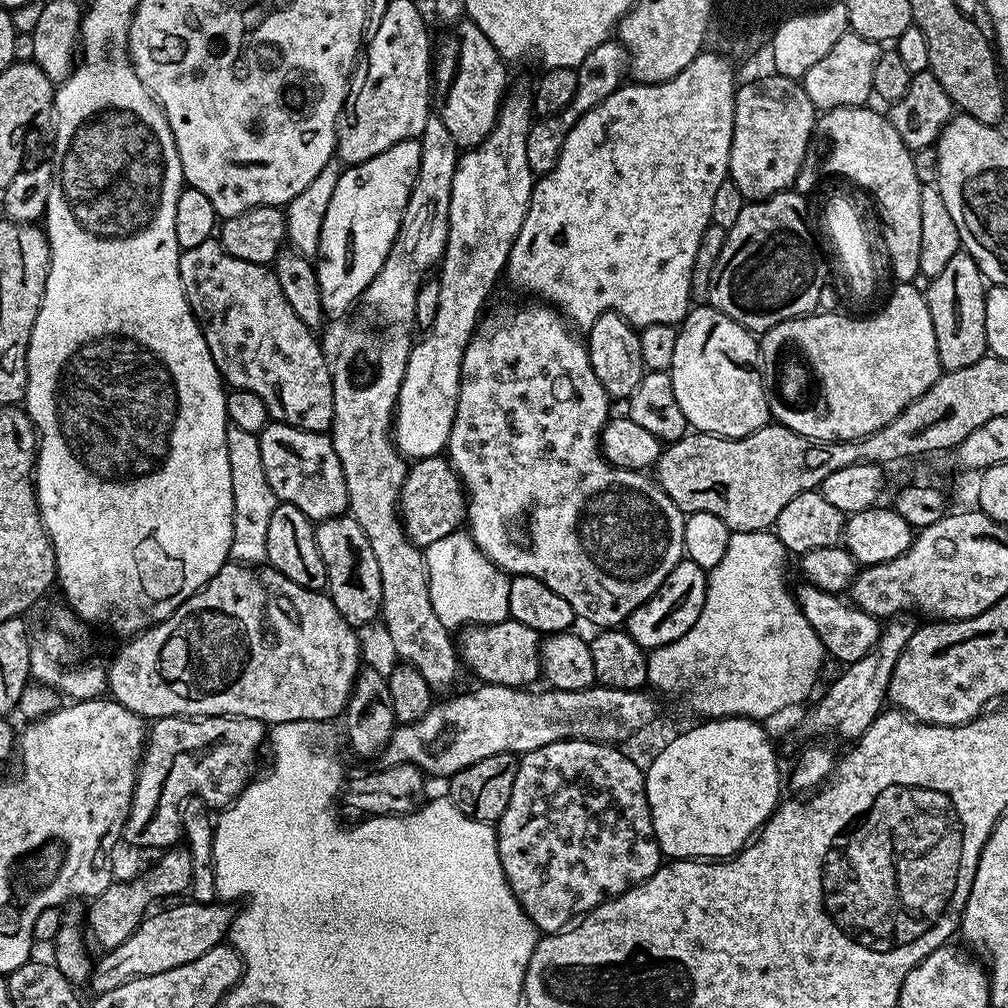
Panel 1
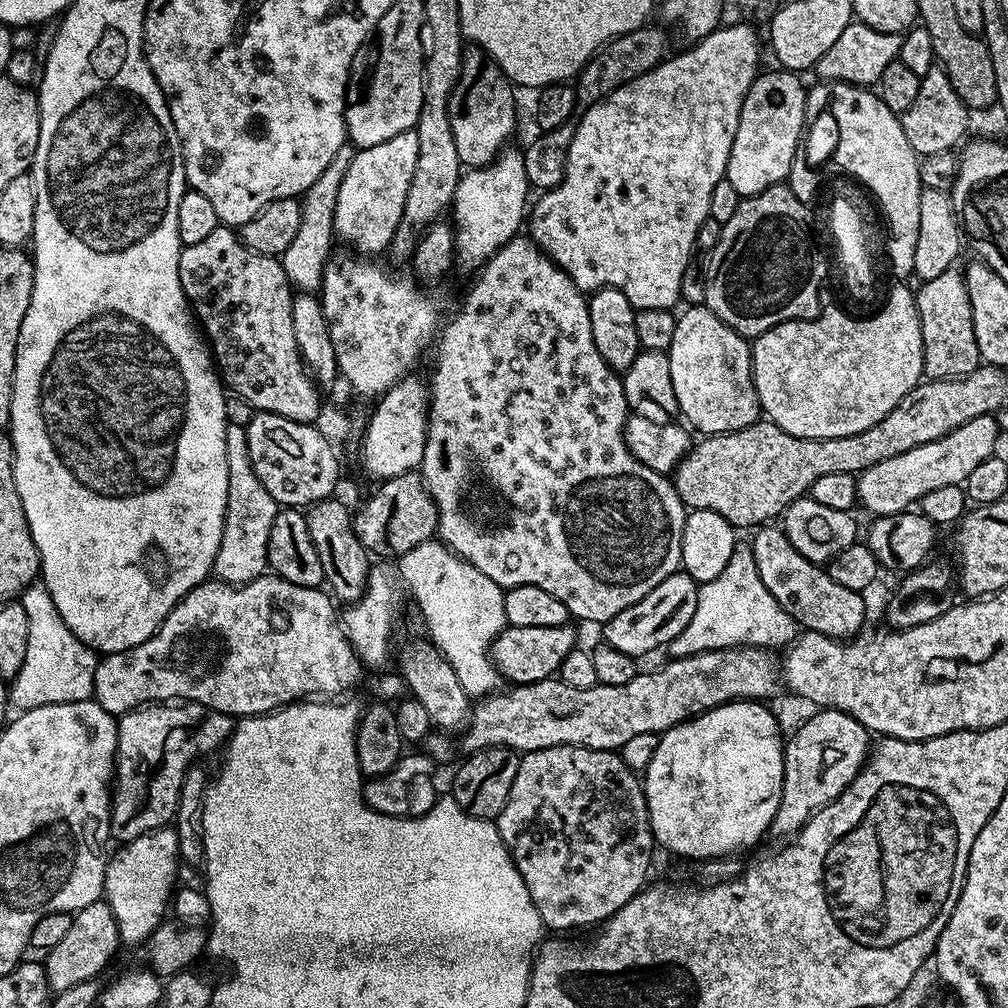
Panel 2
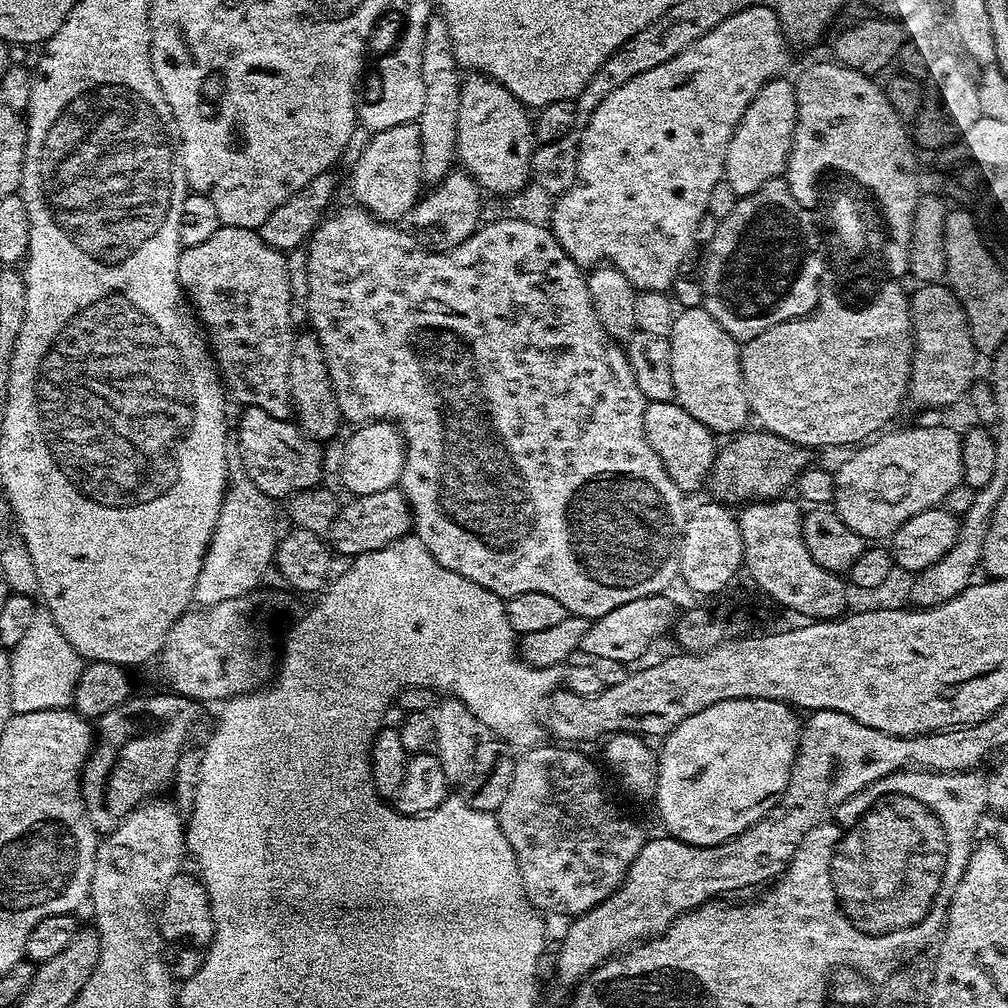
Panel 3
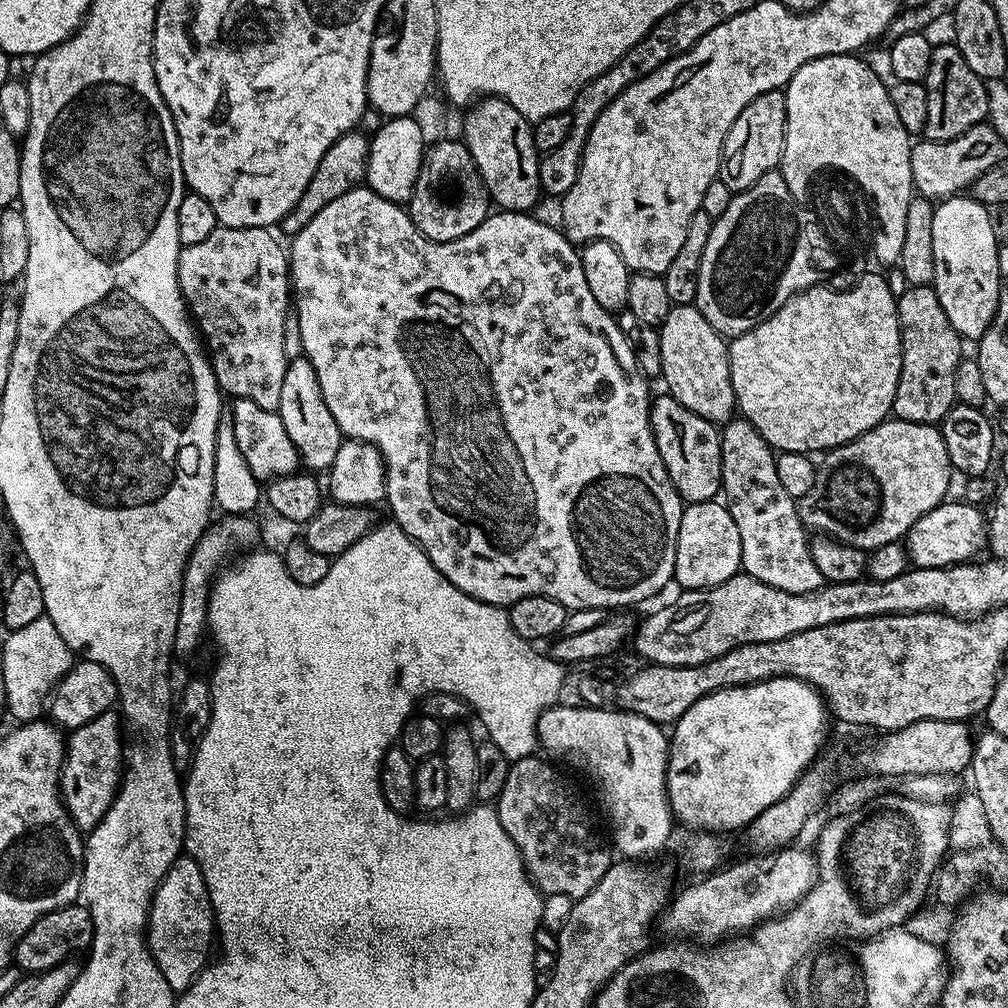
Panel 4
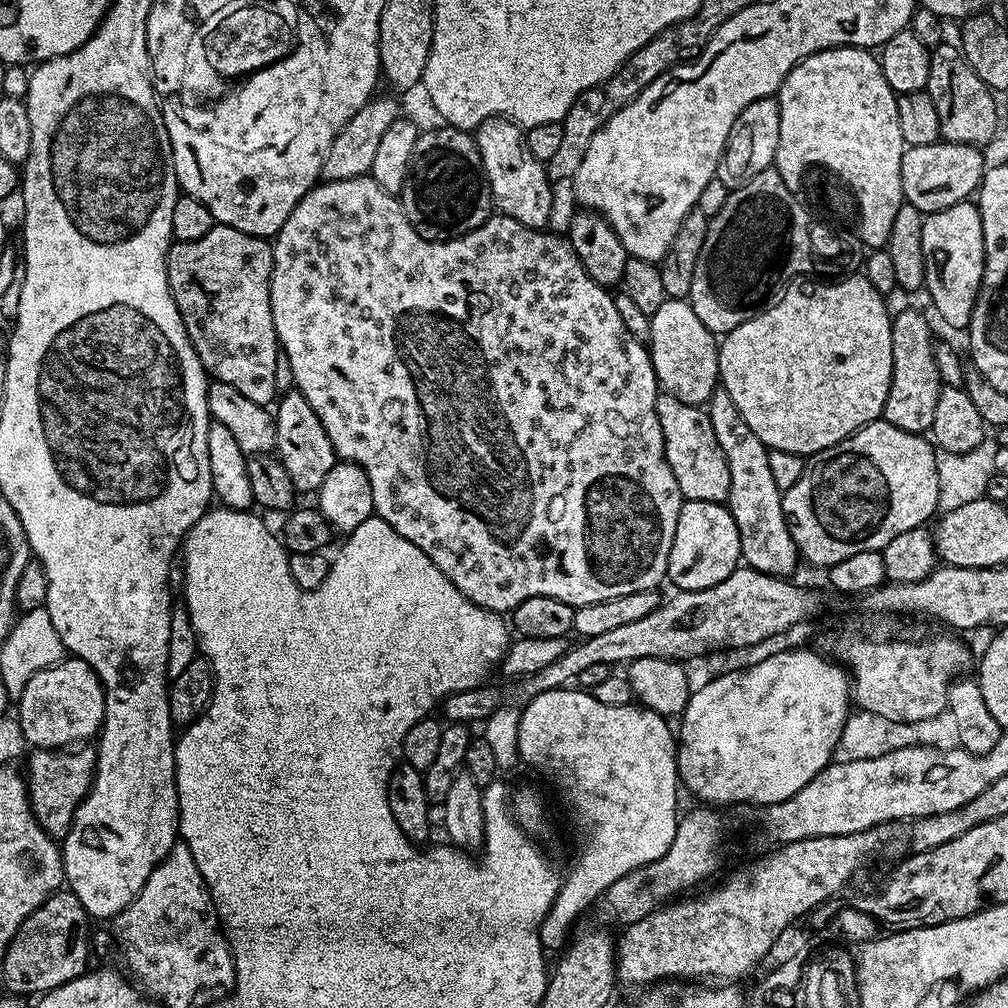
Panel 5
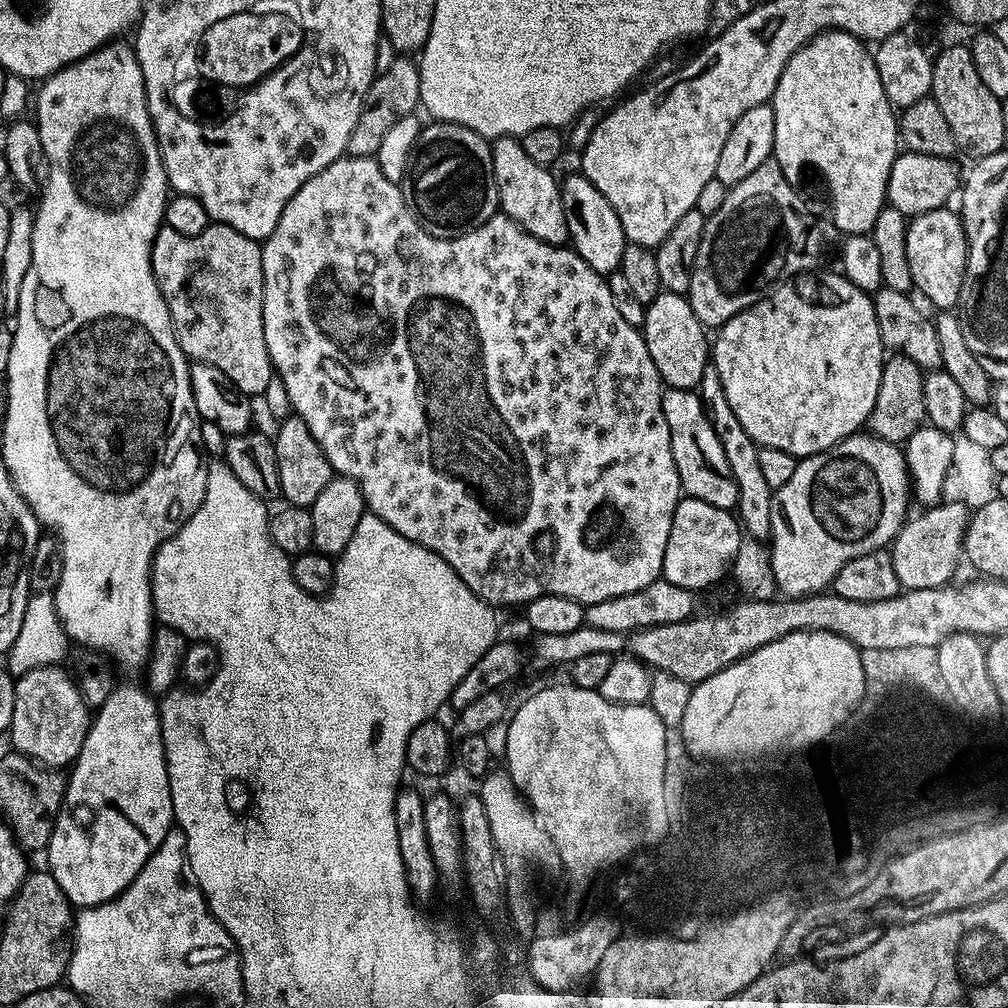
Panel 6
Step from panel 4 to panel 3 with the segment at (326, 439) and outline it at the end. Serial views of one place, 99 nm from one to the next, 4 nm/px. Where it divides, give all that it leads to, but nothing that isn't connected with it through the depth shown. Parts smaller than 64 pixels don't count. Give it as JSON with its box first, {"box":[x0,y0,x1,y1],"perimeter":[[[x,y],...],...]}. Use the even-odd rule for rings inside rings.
{"box":[290,330,342,442],"perimeter":[[[300,330],[295,333],[290,350],[290,394],[295,423],[305,436],[317,442],[325,442],[342,425],[338,398],[330,382],[330,370],[326,366],[326,354],[315,332]]]}

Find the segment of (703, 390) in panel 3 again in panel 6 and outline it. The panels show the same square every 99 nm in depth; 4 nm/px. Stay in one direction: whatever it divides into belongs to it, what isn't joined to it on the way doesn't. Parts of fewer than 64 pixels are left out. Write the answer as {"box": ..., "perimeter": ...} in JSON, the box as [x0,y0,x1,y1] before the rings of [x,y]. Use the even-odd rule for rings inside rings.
{"box":[642,290,710,389],"perimeter":[[[661,290],[644,310],[642,335],[661,381],[668,388],[695,389],[710,363],[710,336],[694,314],[687,295]]]}

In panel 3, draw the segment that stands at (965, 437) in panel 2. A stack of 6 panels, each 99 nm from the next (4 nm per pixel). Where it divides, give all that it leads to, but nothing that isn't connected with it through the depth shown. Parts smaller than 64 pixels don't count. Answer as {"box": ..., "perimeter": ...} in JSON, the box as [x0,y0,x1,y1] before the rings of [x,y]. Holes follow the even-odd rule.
{"box":[832,428,964,542],"perimeter":[[[900,428],[897,432],[893,430],[885,431],[883,434],[877,435],[871,442],[865,443],[863,446],[857,447],[853,456],[848,456],[840,464],[840,469],[835,469],[834,479],[836,485],[832,491],[832,504],[834,511],[842,518],[842,522],[846,522],[846,526],[850,526],[850,530],[854,530],[859,536],[863,536],[865,541],[880,542],[883,538],[891,537],[892,533],[898,530],[898,526],[902,526],[902,522],[906,522],[910,518],[914,518],[914,514],[922,514],[922,510],[937,507],[946,498],[946,494],[950,494],[950,490],[954,490],[954,486],[962,483],[964,475],[962,474],[962,436],[958,431],[952,428]]]}

